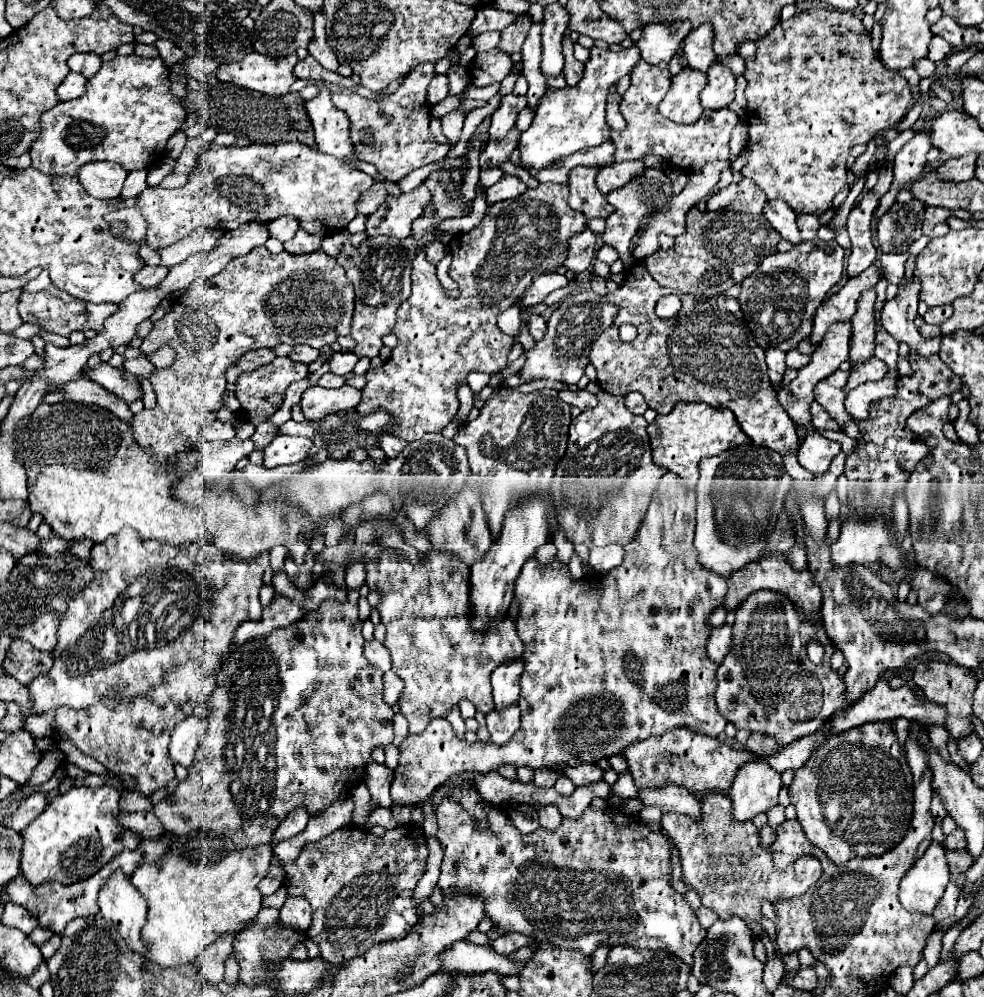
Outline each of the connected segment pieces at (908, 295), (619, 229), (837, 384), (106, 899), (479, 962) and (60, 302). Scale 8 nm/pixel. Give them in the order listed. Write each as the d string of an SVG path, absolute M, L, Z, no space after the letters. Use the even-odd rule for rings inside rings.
M902 278L898 284L898 294L884 304L882 312L882 326L890 332L898 342L906 342L910 348L916 348L922 356L936 354L940 350L940 338L922 338L914 324L916 310L918 310L918 294L920 294L920 280L918 278Z
M648 168L642 176L638 176L638 180L632 180L628 186L616 190L616 192L610 192L608 196L608 202L616 208L616 212L612 216L608 216L606 220L606 230L602 234L602 244L608 244L612 246L622 262L632 262L632 254L630 254L630 240L634 238L634 234L638 232L640 224L652 216L652 212L658 212L664 204L668 204L672 200L672 190L670 190L670 180L668 176L658 170L658 168Z
M836 370L834 374L830 374L828 378L820 380L816 386L814 386L814 398L816 402L840 424L844 426L844 432L854 440L860 438L860 432L856 432L856 424L854 424L854 418L846 412L844 408L844 386L846 386L846 380L848 380L848 374L850 372L842 372L842 370Z
M114 872L108 884L100 890L100 914L110 920L120 936L126 940L128 948L146 956L148 946L142 942L140 930L146 924L146 900L144 896L130 884L130 880L122 872Z
M460 940L460 944L456 944L456 948L448 952L448 956L444 956L444 972L450 972L454 968L466 974L476 974L486 970L492 970L496 974L516 974L520 968L524 968L524 964L512 964L506 956L496 954L492 948Z
M48 286L42 292L22 292L20 296L20 304L18 304L18 312L22 322L30 322L30 324L38 324L42 326L46 332L52 334L60 334L60 336L70 336L70 332L74 330L96 330L100 332L104 320L108 316L112 316L112 312L116 312L118 304L92 304L92 302L82 302L76 300L74 296L68 296L68 292L60 292L54 286Z

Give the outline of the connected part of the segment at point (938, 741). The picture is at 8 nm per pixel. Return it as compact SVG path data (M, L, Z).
M928 724L928 732L930 732L930 740L932 740L932 746L936 750L940 750L940 756L944 756L948 762L952 760L948 750L946 750L946 740L948 740L948 732L942 724Z

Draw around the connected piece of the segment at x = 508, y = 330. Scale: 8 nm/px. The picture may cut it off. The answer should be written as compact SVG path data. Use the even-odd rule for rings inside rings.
M512 304L508 310L504 310L502 314L498 314L498 326L504 334L510 336L518 336L518 328L520 328L520 308L516 304Z

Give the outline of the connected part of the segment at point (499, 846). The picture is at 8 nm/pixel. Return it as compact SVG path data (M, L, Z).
M444 798L436 808L436 818L436 836L444 850L438 888L446 896L454 896L452 886L458 886L458 892L484 896L486 916L500 932L520 932L584 954L592 954L602 944L632 944L640 950L668 950L686 962L688 968L692 966L692 954L706 938L706 930L698 924L694 910L682 900L682 894L670 886L672 844L664 832L652 832L644 824L632 820L634 816L622 814L614 808L604 812L586 808L578 820L564 818L560 828L554 832L538 828L532 834L522 834L500 808L490 804L490 828L484 832L476 828L472 816L468 816L460 804L448 798Z

